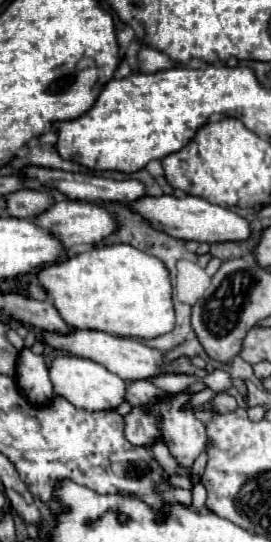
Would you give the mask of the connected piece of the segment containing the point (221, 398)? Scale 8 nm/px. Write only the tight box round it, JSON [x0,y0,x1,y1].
[212,393,238,413]

